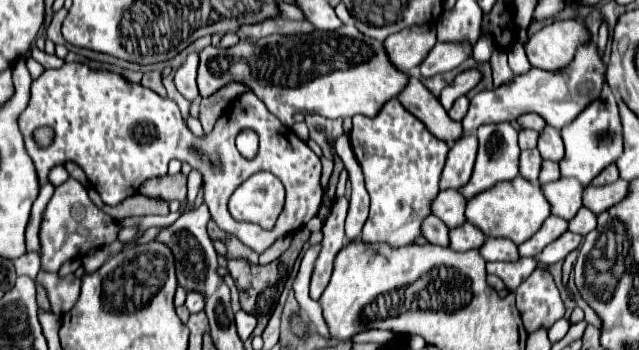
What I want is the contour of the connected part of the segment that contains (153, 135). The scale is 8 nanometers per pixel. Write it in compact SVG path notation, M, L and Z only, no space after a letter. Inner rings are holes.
M70 62L58 70L44 70L44 74L32 82L32 98L20 114L18 126L24 136L26 152L38 172L40 186L48 182L48 172L54 166L76 162L108 206L116 206L124 198L136 194L144 180L164 176L172 158L190 162L190 166L198 168L204 176L204 202L210 208L212 220L220 230L240 238L240 242L254 248L258 254L278 236L304 228L308 220L318 214L322 204L320 158L292 132L292 128L272 116L264 102L252 92L242 94L224 110L212 134L196 138L182 122L182 114L170 98L162 98L154 90L142 84L132 84L110 70L92 70L80 62ZM38 126L54 128L54 142L50 148L38 148L34 144L32 132ZM244 128L252 128L260 136L260 150L252 160L246 160L234 144L234 138ZM260 170L272 172L280 178L288 200L270 232L258 224L236 222L226 208L232 192L248 180L248 176Z

